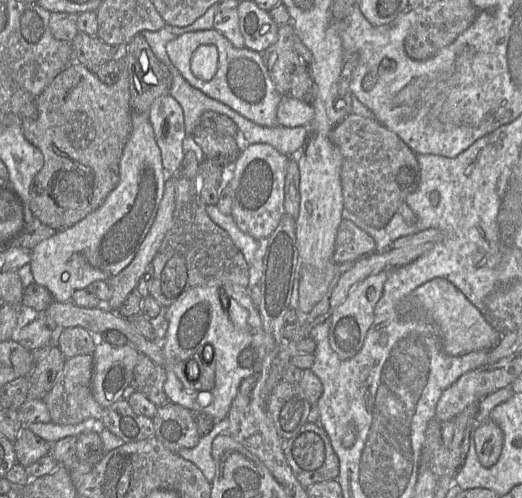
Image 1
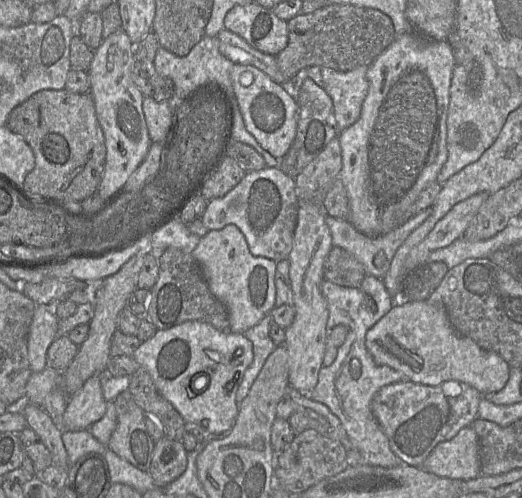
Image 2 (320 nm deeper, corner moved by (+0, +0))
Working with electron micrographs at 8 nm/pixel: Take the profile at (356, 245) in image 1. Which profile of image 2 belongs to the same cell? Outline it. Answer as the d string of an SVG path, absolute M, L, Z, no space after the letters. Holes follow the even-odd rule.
M333 246L323 269L324 280L344 287L359 287L366 272L363 265L348 251Z

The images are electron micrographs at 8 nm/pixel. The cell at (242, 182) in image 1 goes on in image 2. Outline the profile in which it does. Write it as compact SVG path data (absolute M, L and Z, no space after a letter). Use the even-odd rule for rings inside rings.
M265 167L247 172L225 196L208 201L201 220L208 230L236 225L245 236L252 255L281 261L287 259L292 250L297 218L296 179L286 175L280 168Z

